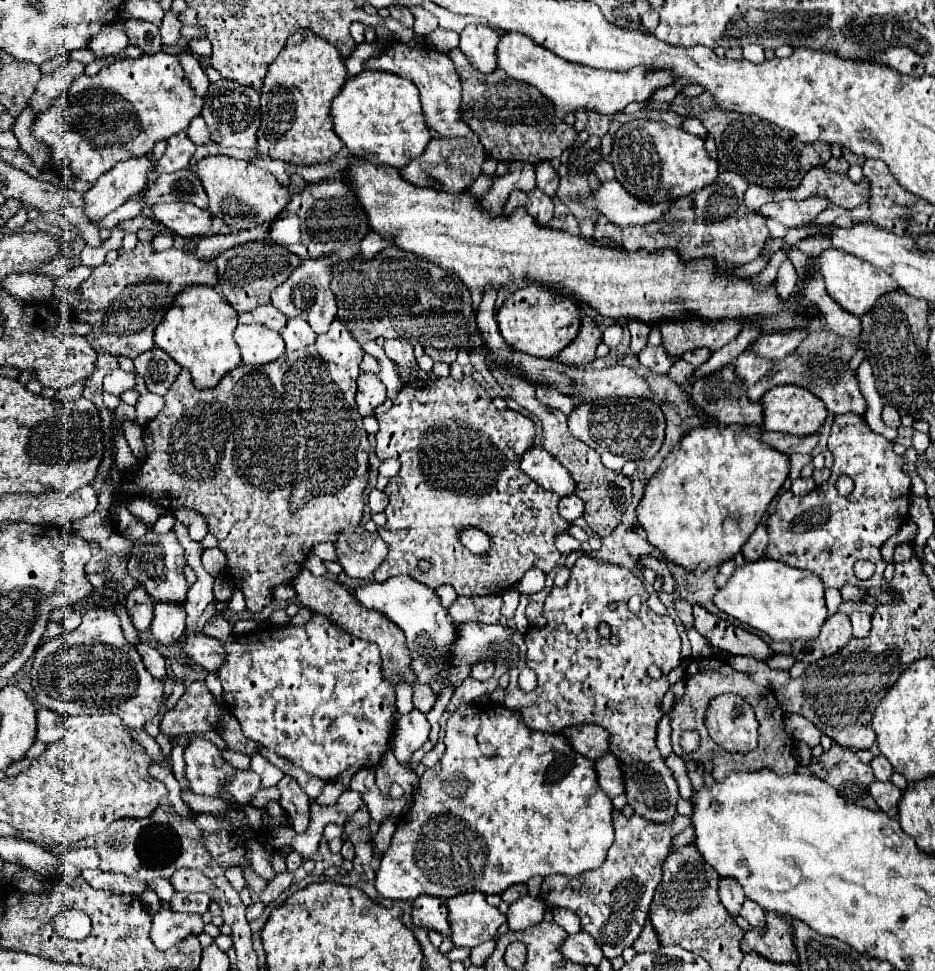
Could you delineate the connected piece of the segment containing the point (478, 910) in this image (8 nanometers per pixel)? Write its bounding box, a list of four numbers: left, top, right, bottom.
[447,891,507,949]

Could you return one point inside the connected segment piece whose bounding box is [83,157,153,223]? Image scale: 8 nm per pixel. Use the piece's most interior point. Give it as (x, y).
(110, 191)

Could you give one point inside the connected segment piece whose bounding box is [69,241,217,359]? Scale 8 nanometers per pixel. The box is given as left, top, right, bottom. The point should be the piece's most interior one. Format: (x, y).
(124, 301)

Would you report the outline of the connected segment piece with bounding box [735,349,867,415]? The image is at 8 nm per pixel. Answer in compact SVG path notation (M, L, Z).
M753 349L743 351L737 361L737 375L739 379L745 381L747 385L747 395L751 397L751 401L761 401L761 397L777 387L777 385L799 385L807 391L811 391L813 395L817 395L827 411L831 411L833 415L843 415L843 413L857 413L863 415L867 411L867 401L859 391L859 383L857 383L857 371L849 367L849 361L841 361L841 359L829 359L829 357L821 357L821 355L787 355L785 359L763 359L759 355L755 355Z

